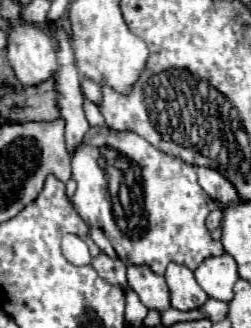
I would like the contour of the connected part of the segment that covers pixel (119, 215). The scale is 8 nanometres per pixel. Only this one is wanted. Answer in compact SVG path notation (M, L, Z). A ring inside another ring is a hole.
M90 126L82 144L78 144L72 152L72 178L78 184L76 194L72 198L76 212L90 226L104 230L118 258L128 264L148 264L150 268L154 268L154 272L164 274L170 262L186 264L190 270L194 270L206 256L216 256L224 252L220 242L214 242L204 226L206 216L220 204L206 196L206 192L198 184L196 168L188 166L176 156L168 156L156 150L148 140L144 140L136 132Z

